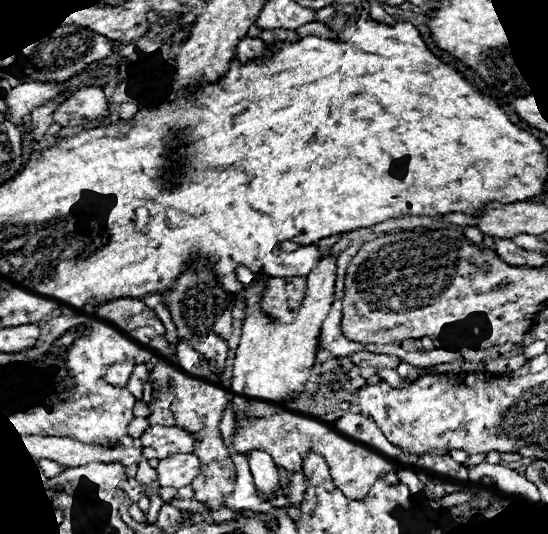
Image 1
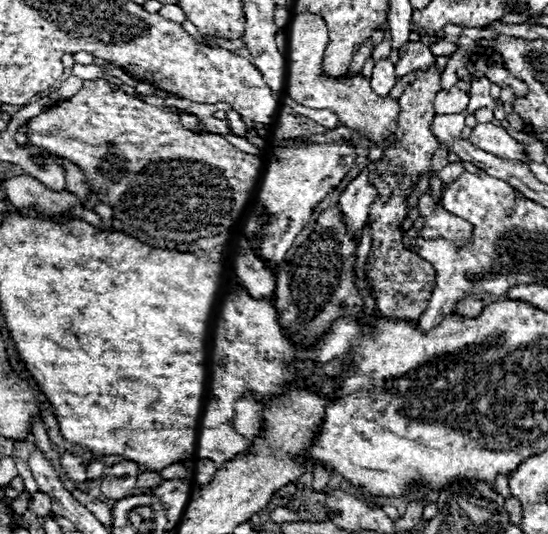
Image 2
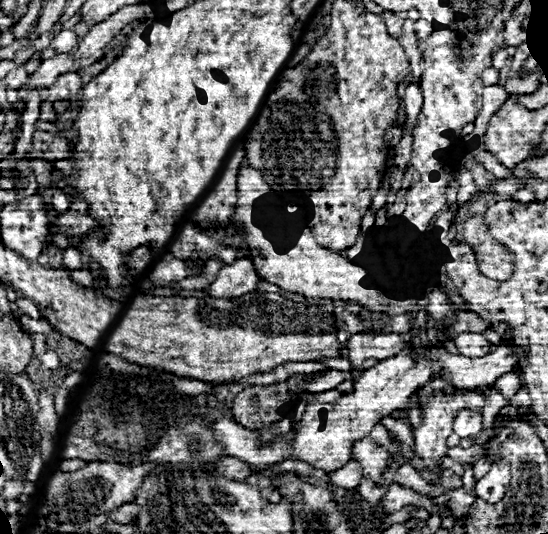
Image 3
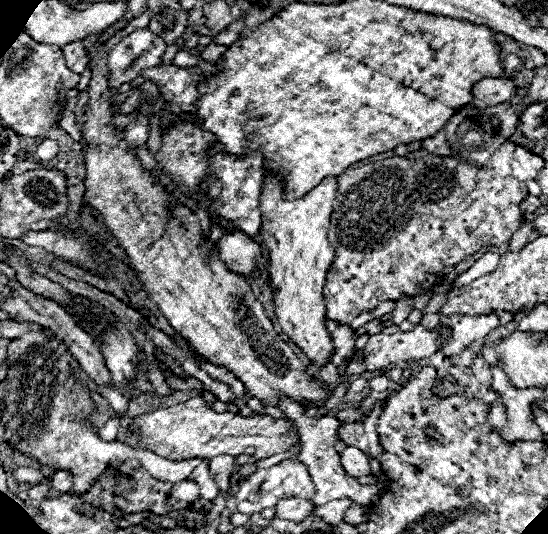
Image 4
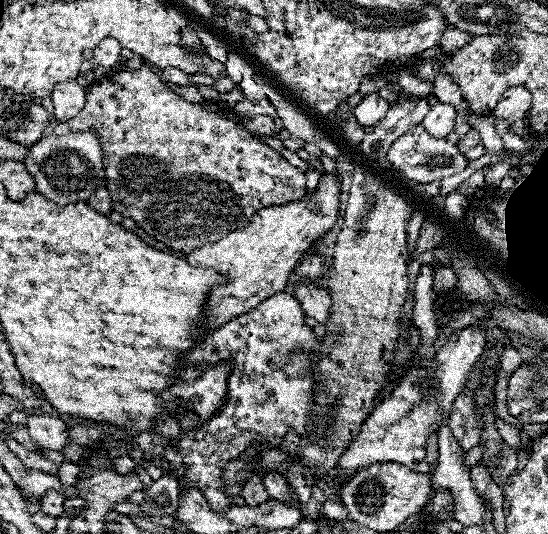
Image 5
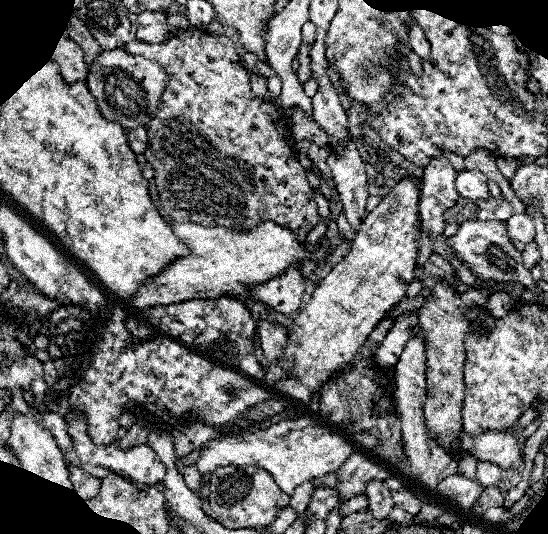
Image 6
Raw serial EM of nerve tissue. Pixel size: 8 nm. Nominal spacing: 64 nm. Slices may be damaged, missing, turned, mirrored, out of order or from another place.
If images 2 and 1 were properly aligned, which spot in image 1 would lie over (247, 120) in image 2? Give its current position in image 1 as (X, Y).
(376, 379)

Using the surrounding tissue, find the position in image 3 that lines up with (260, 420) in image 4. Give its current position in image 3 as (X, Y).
(371, 378)

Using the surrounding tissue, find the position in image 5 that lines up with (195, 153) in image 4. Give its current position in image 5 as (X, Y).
(257, 391)

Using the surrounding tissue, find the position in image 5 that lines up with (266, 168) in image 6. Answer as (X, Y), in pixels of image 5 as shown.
(238, 160)

